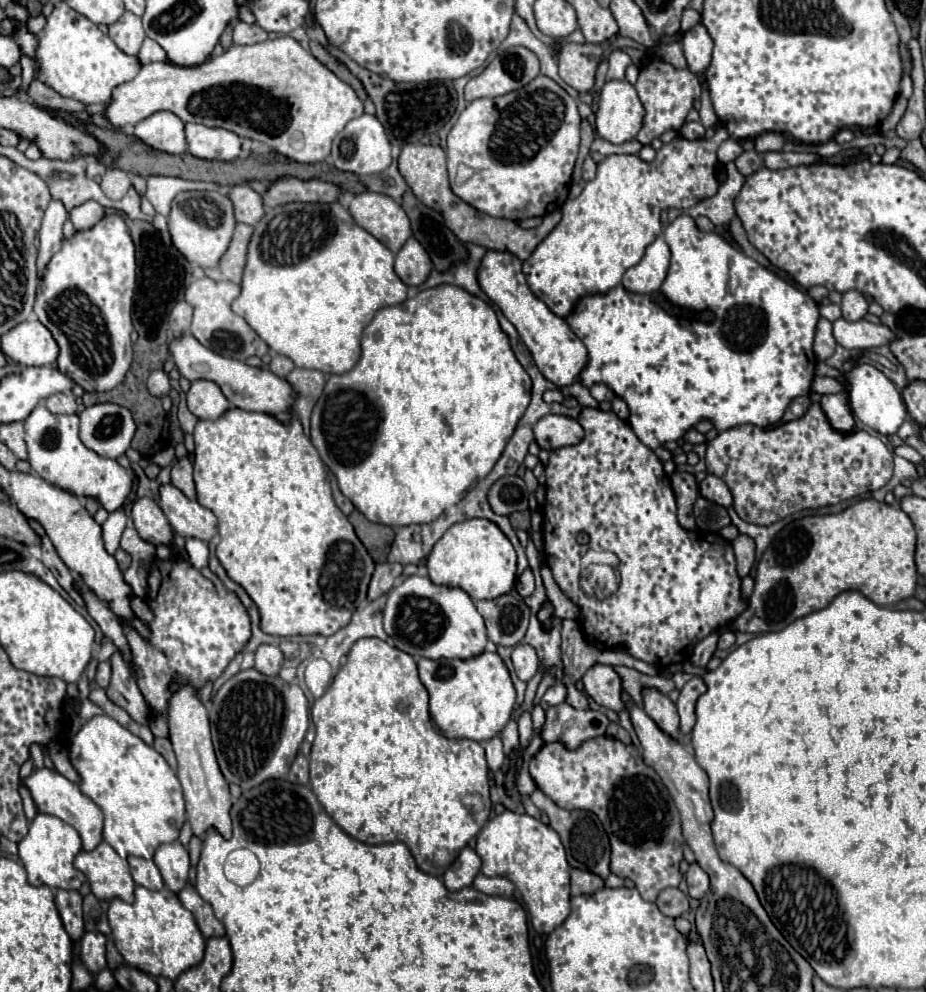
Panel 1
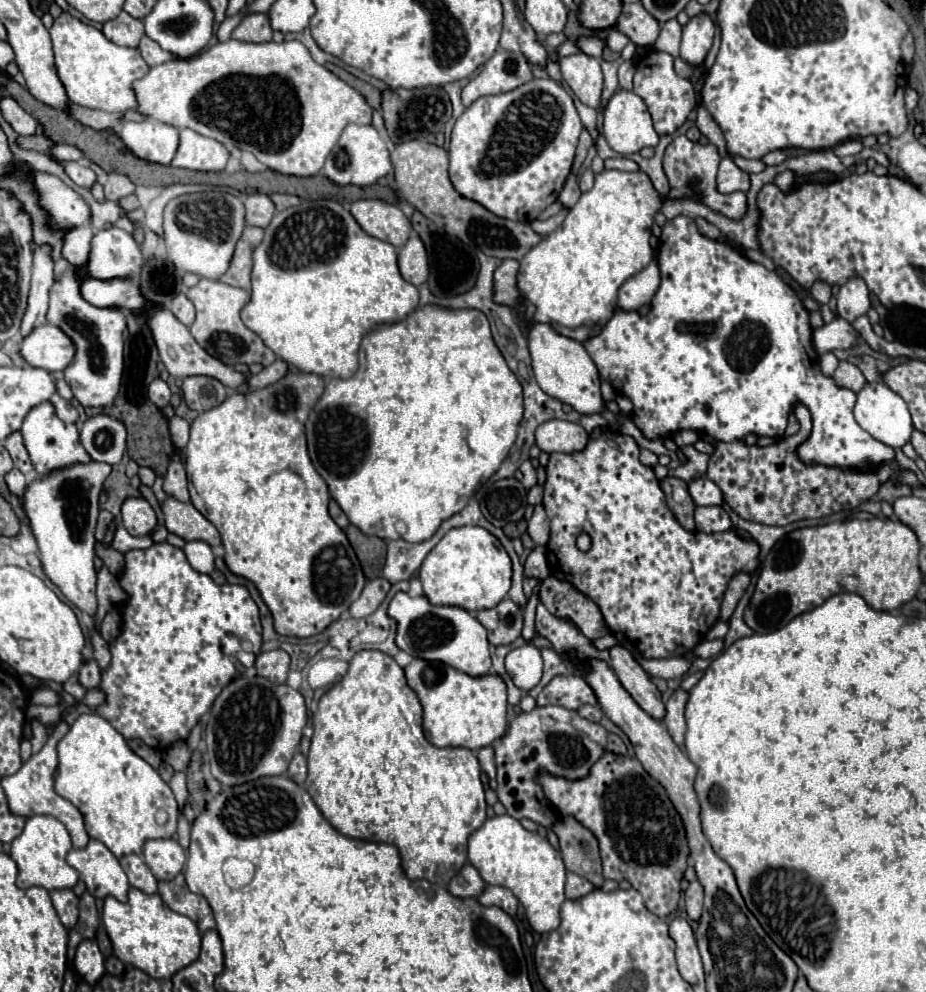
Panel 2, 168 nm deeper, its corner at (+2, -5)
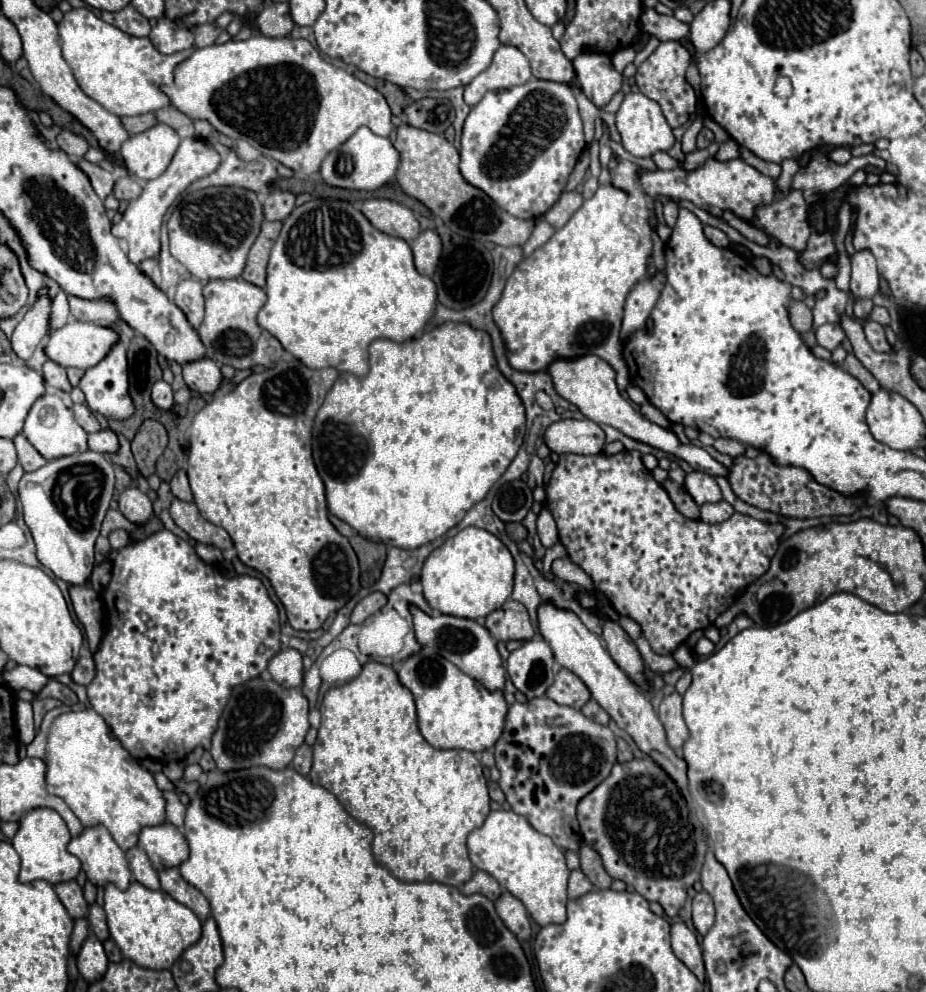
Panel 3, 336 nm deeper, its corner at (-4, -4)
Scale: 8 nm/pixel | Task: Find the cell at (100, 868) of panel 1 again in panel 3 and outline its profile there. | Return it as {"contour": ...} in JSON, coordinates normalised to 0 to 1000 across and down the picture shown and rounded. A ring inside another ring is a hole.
{"contour":[[[111,831],[90,835],[90,839],[72,851],[72,857],[87,867],[94,885],[103,893],[122,889],[126,895],[137,897],[141,891],[141,877],[135,859],[124,851]]]}

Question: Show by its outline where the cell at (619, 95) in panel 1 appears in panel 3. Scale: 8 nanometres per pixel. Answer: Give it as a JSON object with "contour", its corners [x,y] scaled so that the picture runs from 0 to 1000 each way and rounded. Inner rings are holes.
{"contour":[[[679,93],[666,113],[666,131],[671,135],[671,145],[677,153],[690,159],[705,157],[707,153],[720,153],[729,145],[729,137],[725,127],[720,125],[712,105],[703,99],[699,99],[692,93]]]}

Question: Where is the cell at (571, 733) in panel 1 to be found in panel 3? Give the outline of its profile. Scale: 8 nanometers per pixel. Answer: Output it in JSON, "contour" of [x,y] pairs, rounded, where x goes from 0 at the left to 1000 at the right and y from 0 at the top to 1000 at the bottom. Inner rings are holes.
{"contour":[[[584,702],[569,706],[565,710],[556,708],[550,712],[545,734],[541,744],[535,748],[535,770],[541,778],[539,792],[552,810],[552,817],[565,823],[580,839],[593,843],[604,855],[625,859],[627,837],[623,829],[623,810],[643,796],[658,780],[666,768],[664,740],[649,730],[643,730],[638,724],[630,722],[625,716],[614,712],[604,712],[595,704]]]}

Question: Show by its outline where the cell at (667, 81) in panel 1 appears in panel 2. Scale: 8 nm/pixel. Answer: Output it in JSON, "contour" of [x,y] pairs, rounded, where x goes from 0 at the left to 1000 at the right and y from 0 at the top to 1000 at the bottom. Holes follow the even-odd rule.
{"contour":[[[701,53],[690,66],[684,80],[684,94],[688,94],[697,106],[699,112],[705,118],[705,128],[712,136],[727,136],[742,120],[746,110],[751,108],[751,92],[744,80],[733,78],[727,72],[727,57],[722,53]]]}

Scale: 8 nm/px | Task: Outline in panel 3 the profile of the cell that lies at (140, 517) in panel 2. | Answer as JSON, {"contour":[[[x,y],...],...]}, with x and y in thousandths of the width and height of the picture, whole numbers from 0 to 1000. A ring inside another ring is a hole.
{"contour":[[[135,492],[129,498],[129,516],[146,528],[157,528],[165,518],[165,510],[150,492]]]}

